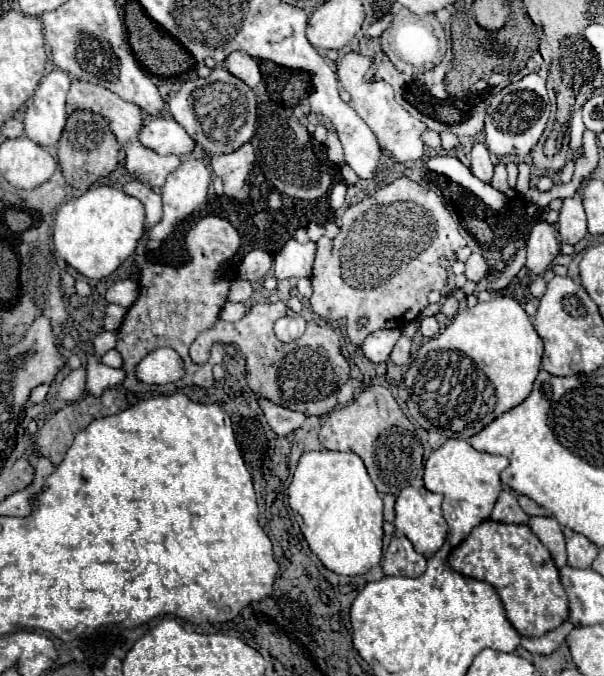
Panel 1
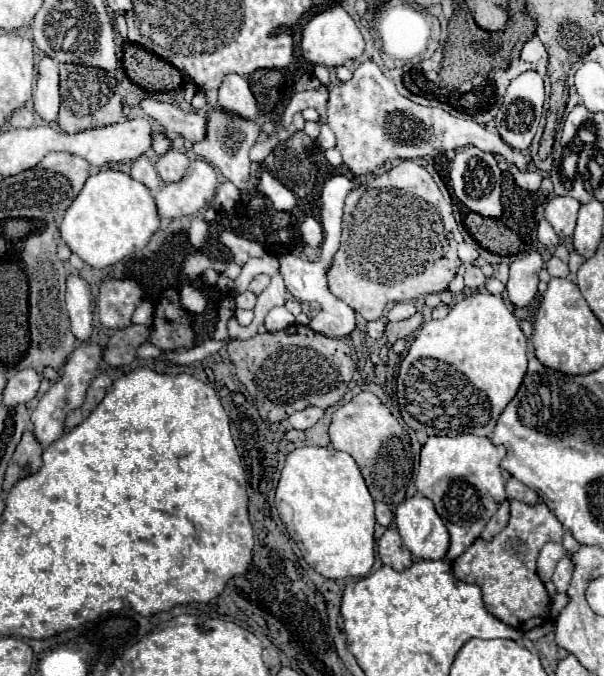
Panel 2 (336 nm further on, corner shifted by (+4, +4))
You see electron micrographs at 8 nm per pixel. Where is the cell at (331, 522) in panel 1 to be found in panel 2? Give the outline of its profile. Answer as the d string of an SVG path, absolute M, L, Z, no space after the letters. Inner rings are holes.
M300 447L288 453L276 487L276 506L304 559L322 577L364 577L372 569L374 499L348 453L332 447Z

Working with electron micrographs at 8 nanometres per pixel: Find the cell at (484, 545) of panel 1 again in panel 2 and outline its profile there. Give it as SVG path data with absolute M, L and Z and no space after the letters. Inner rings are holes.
M512 499L510 501L510 521L508 525L490 541L484 543L482 539L478 539L464 555L460 555L454 561L454 575L464 581L464 583L474 583L482 589L482 599L484 599L484 607L502 623L518 629L518 631L530 631L532 627L538 627L542 623L546 623L550 619L550 597L544 589L544 583L540 581L538 573L536 573L536 557L540 553L540 549L548 543L548 541L562 541L564 535L564 525L556 519L556 515L548 509L548 505L544 501L538 501L536 505L526 505L522 501Z

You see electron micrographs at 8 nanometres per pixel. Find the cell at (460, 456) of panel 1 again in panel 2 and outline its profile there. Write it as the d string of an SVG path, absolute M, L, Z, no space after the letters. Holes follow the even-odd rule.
M456 435L456 437L428 437L420 455L420 471L416 477L416 489L428 497L436 513L442 517L450 533L450 549L444 557L452 563L460 557L482 533L490 517L506 501L504 479L500 461L506 455L506 447L494 445L488 437Z

